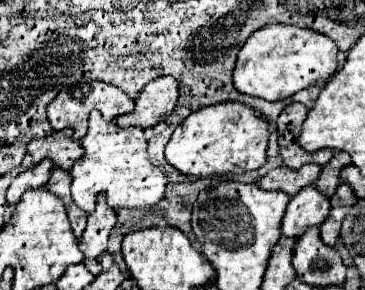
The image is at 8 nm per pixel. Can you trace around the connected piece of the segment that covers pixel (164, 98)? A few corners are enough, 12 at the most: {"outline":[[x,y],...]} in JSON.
{"outline":[[161,75],[141,89],[119,127],[153,127],[173,111],[177,81]]}

